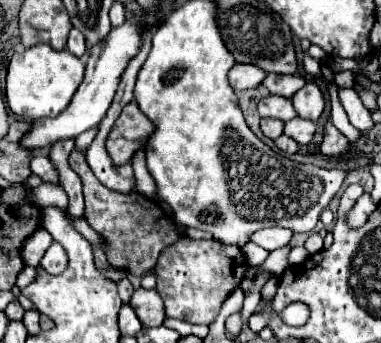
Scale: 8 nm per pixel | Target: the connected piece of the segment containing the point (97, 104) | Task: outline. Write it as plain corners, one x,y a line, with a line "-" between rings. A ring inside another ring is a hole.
126,21
122,27
112,27
110,35
102,41
102,45
96,45
86,61
86,73
84,73
84,81
80,83
78,91
74,93
68,109
64,109
64,113
60,113
60,117
56,119
36,119
32,121
30,131
24,133
24,137
20,139
20,147
26,151
36,151
42,147
52,147
56,141
64,141
64,139
76,139
80,133
96,127
104,113
108,111
108,105
112,103
112,97
118,89
118,81
120,75
126,67
126,63
136,55
136,51
140,49
140,33
138,27
132,25
130,21

